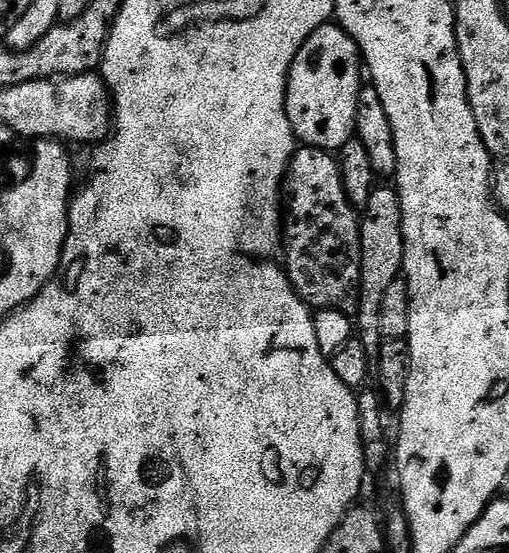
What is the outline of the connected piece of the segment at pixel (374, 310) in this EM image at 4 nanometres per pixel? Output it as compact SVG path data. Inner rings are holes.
M376 186L369 197L369 205L362 208L361 222L361 281L359 282L359 309L357 312L357 337L365 345L372 361L378 360L384 345L381 333L381 304L389 285L403 275L405 237L398 190L394 186Z

